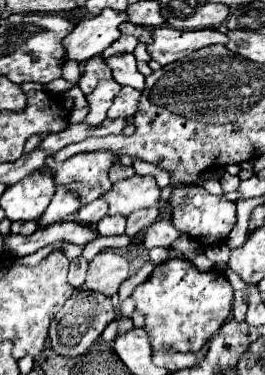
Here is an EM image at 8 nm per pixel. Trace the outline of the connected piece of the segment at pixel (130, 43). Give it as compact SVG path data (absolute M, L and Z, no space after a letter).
M120 36L108 50L104 50L102 52L102 56L104 58L110 58L110 56L116 56L116 54L126 54L126 52L134 52L134 48L136 48L136 44L138 44L138 40L136 38L132 38L132 36Z

